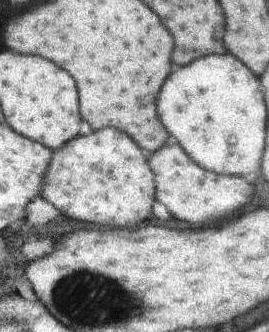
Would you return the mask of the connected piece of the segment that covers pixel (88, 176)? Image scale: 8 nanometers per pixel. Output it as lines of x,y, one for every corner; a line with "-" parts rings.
108,126
92,130
87,136
76,136
74,140
54,150
52,165
46,175
40,197
49,201
58,211
70,219
90,221
98,225
120,225
134,227
140,225
148,215
155,199
155,177
147,162
148,155
125,131

